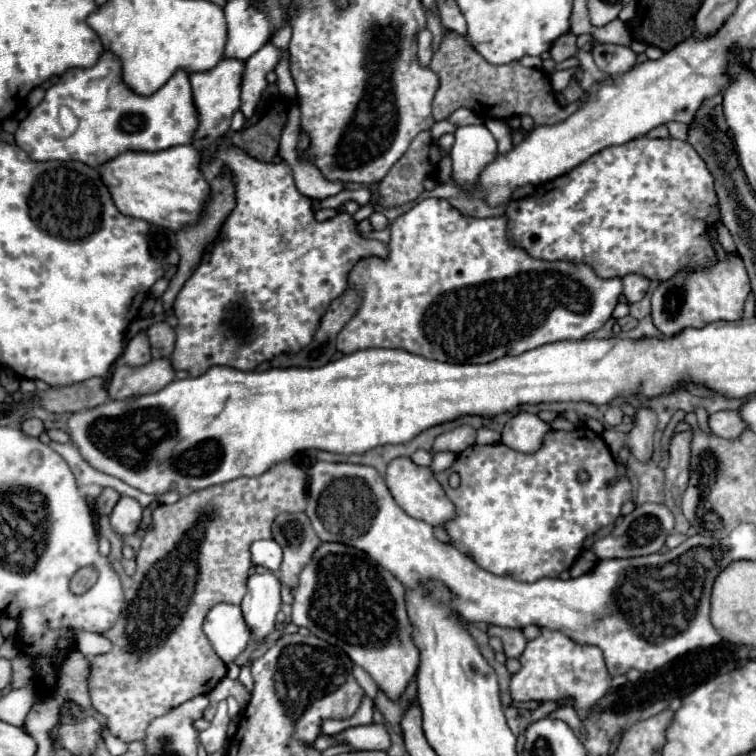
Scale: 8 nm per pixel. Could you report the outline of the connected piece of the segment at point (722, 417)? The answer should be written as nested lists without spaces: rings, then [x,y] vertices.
[[[717,411],[717,413],[709,415],[709,427],[719,437],[735,439],[745,429],[745,423],[737,415],[737,411]]]

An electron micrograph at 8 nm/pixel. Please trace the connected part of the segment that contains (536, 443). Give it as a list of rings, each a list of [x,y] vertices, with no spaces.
[[[517,413],[515,417],[511,417],[501,433],[501,441],[521,453],[533,453],[541,447],[543,435],[549,431],[549,425],[545,421],[541,421],[537,415],[533,413]]]

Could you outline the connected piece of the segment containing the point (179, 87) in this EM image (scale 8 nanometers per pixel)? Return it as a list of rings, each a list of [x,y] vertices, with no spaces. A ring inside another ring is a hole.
[[[103,51],[93,67],[71,69],[57,85],[47,89],[45,99],[19,123],[15,143],[35,161],[81,161],[99,167],[129,149],[161,151],[187,145],[195,129],[197,113],[191,99],[189,75],[185,71],[177,71],[157,93],[141,97],[129,91],[121,81],[119,59]]]

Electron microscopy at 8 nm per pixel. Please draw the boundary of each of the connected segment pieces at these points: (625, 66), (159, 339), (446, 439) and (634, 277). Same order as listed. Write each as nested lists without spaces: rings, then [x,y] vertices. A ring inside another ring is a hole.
[[[595,45],[591,49],[591,55],[597,67],[607,75],[623,75],[635,67],[637,61],[637,55],[629,47],[621,45]]]
[[[157,321],[151,327],[147,327],[145,335],[151,343],[151,353],[155,359],[163,359],[171,355],[175,345],[175,331],[165,321]]]
[[[461,425],[457,429],[445,431],[445,433],[441,433],[435,439],[433,451],[453,451],[453,453],[461,453],[467,447],[475,445],[475,435],[477,435],[477,431],[471,425]]]
[[[631,273],[631,275],[625,275],[623,277],[623,295],[627,297],[629,303],[635,303],[635,301],[641,301],[643,295],[647,293],[649,289],[649,279],[639,275],[639,273]]]

